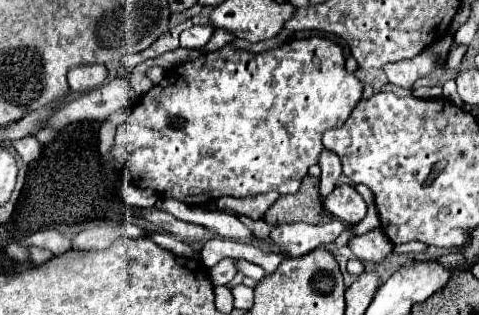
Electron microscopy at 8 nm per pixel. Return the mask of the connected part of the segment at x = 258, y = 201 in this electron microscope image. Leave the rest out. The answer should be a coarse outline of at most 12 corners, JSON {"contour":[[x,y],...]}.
{"contour":[[280,193],[220,197],[218,209],[252,219],[264,217]]}

